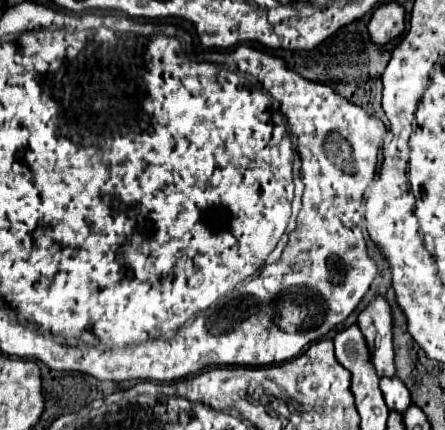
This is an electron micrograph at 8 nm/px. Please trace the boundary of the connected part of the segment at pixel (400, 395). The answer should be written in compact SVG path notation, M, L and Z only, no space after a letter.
M383 376L381 392L383 392L383 398L391 410L405 412L411 404L411 394L409 394L407 386L401 382L401 378L397 378L397 376Z

